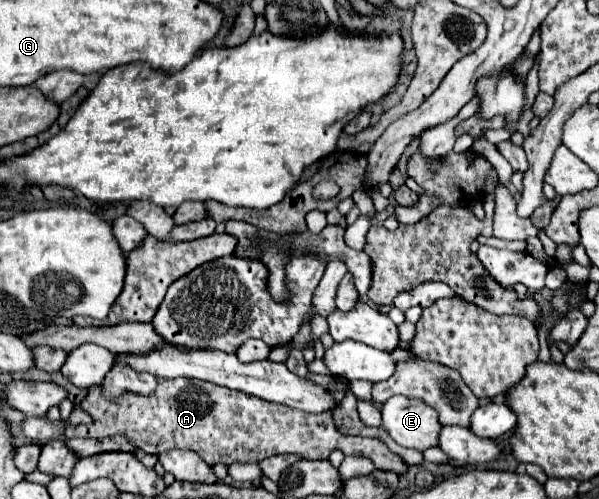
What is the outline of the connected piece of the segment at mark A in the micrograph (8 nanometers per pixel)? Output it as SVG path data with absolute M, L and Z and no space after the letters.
M160 378L158 390L150 396L140 396L140 394L126 394L122 402L102 402L102 396L98 394L98 386L88 388L86 398L80 402L80 406L94 418L92 424L78 424L70 426L66 430L66 438L112 438L112 436L126 436L130 444L136 448L148 452L148 454L162 454L174 448L188 448L196 450L200 458L212 466L216 462L222 464L232 464L232 462L260 462L262 458L276 456L276 454L300 454L302 458L308 460L326 460L334 450L342 450L346 456L366 456L374 462L376 468L380 470L392 470L396 474L406 472L406 464L400 456L392 454L384 442L376 438L362 438L362 436L346 436L342 434L332 418L332 410L320 412L320 414L310 414L294 408L286 408L276 402L266 402L258 396L232 390L226 386L218 386L212 382L204 380L192 380L192 378L174 378L174 380L164 380Z

